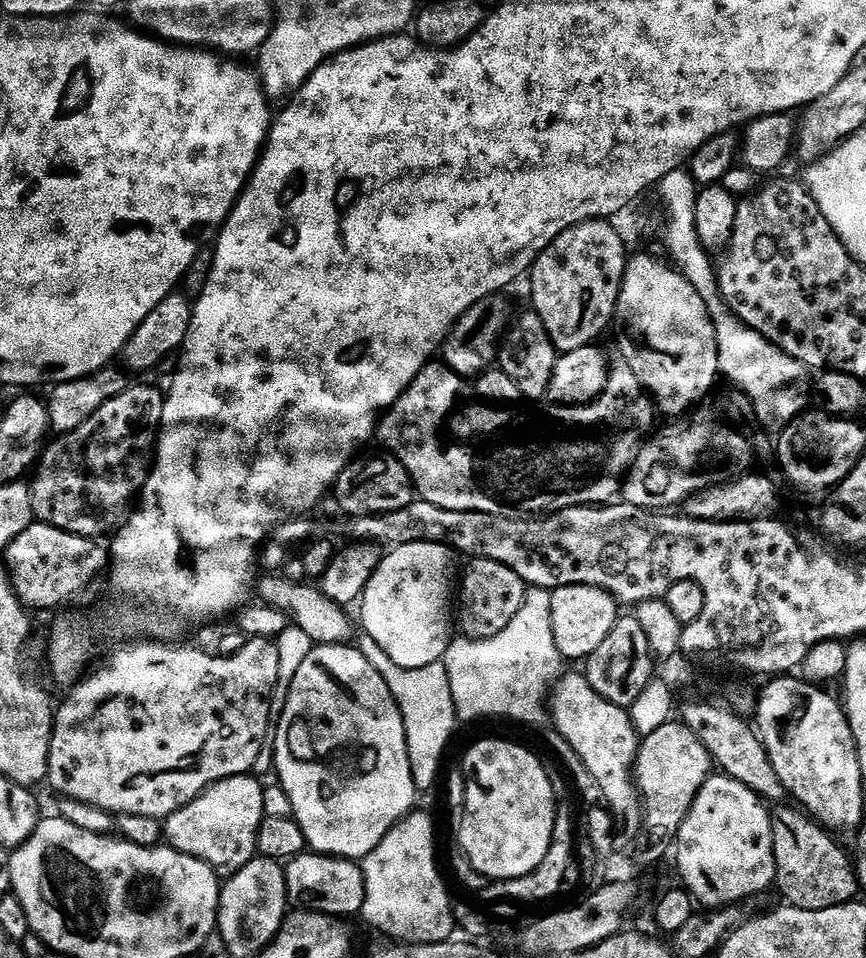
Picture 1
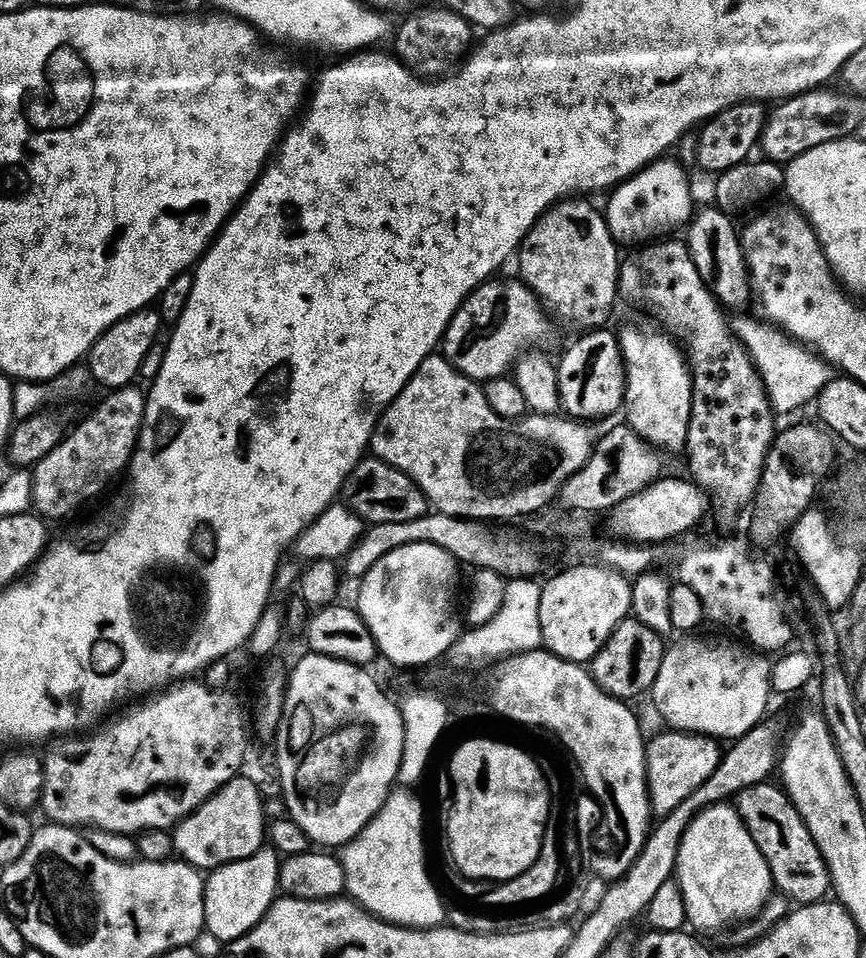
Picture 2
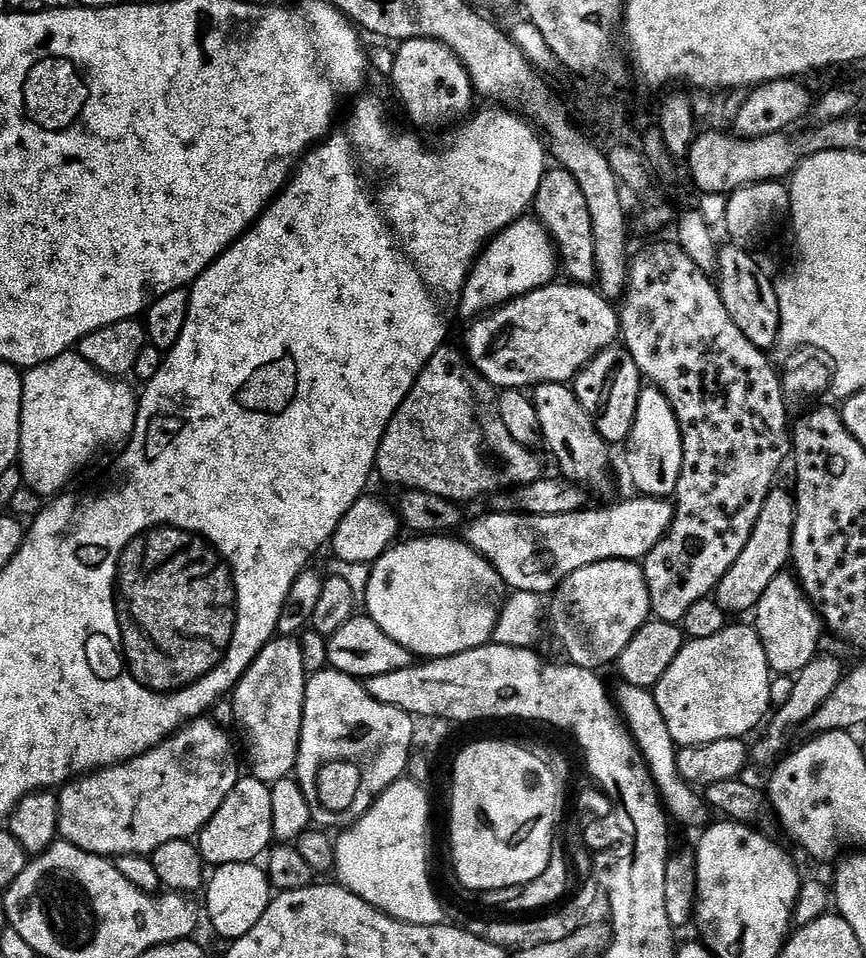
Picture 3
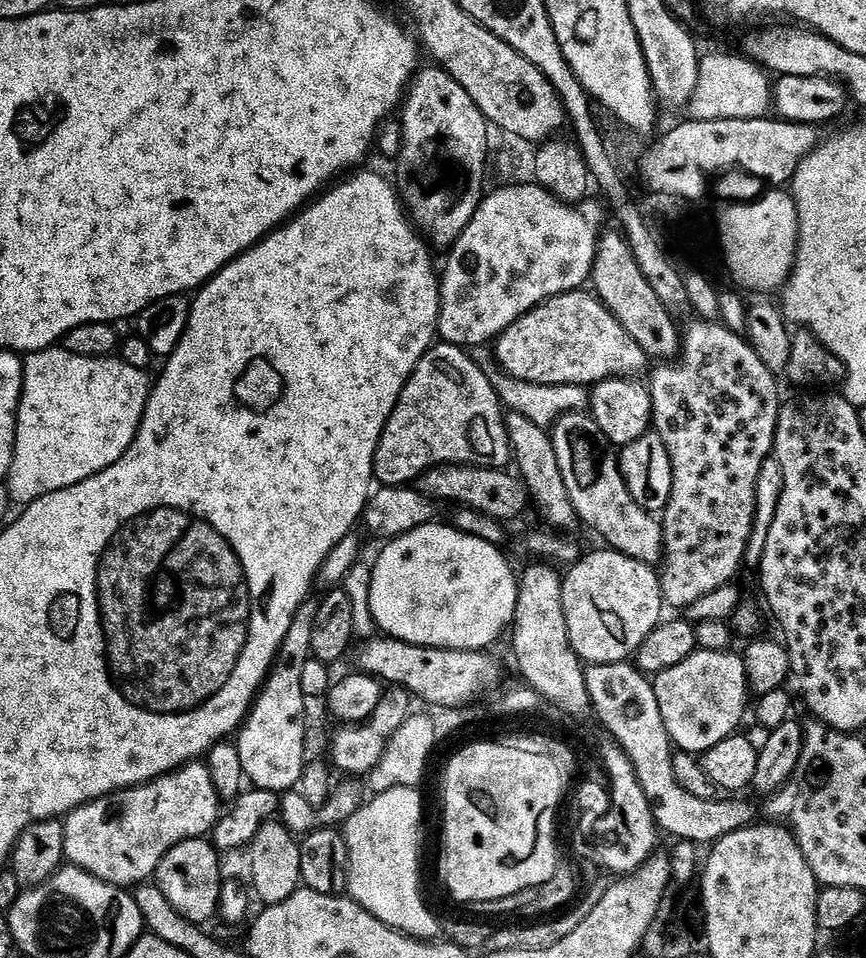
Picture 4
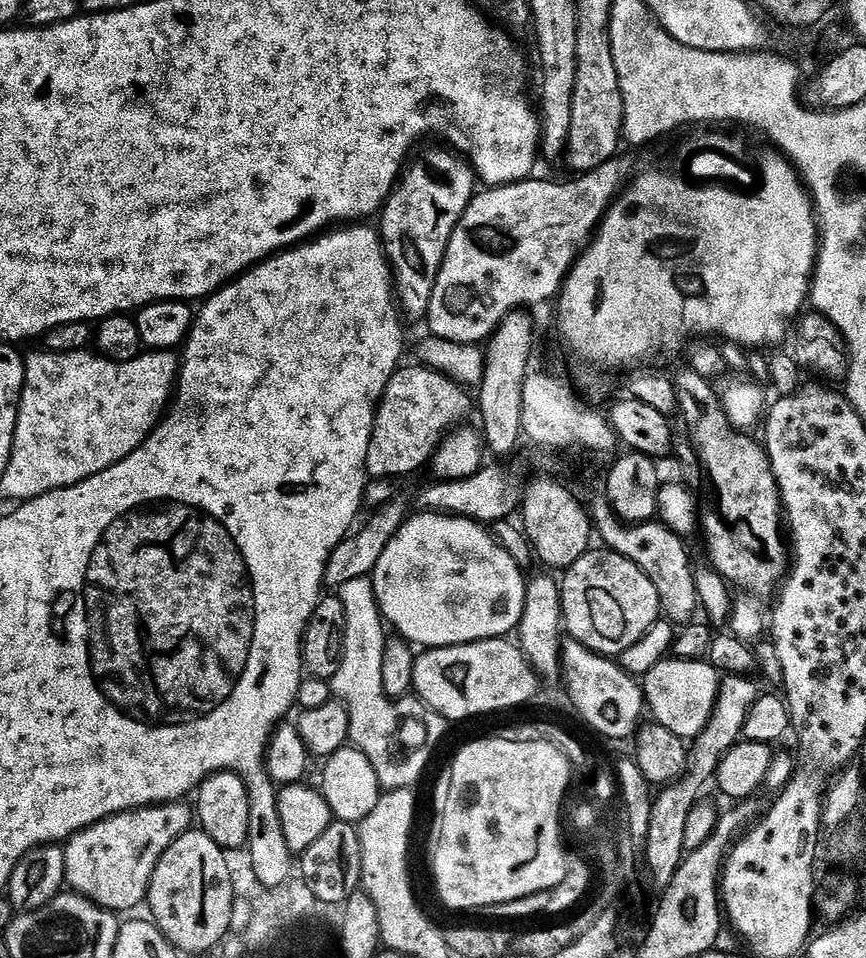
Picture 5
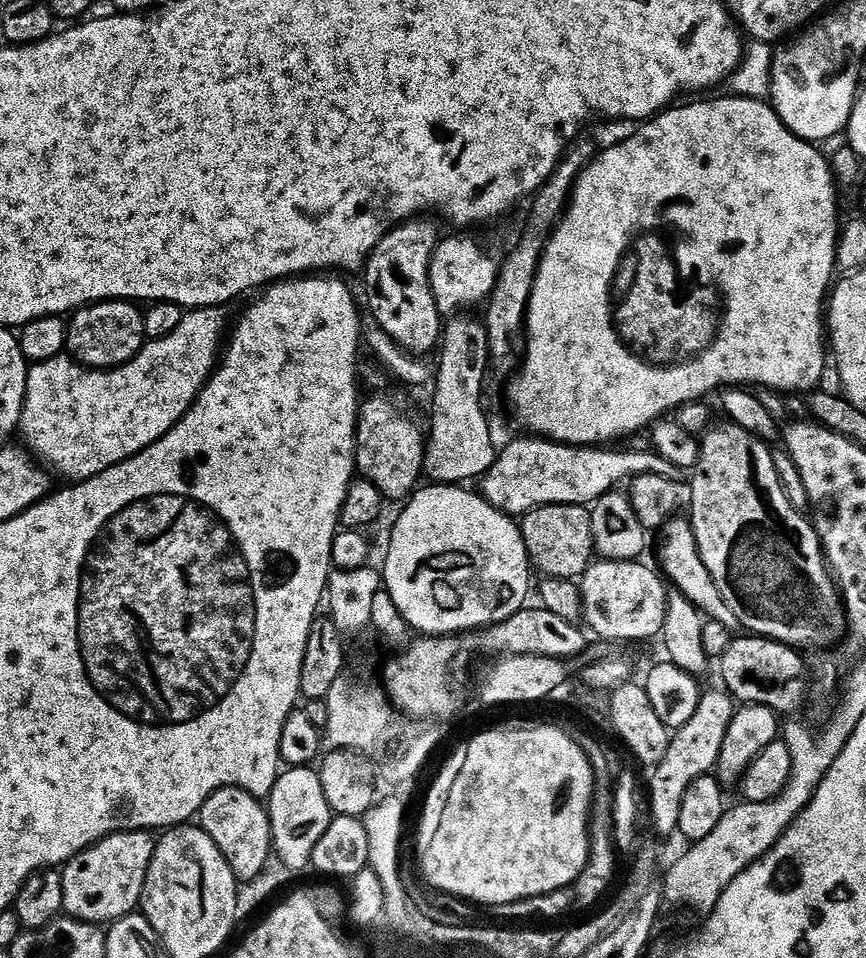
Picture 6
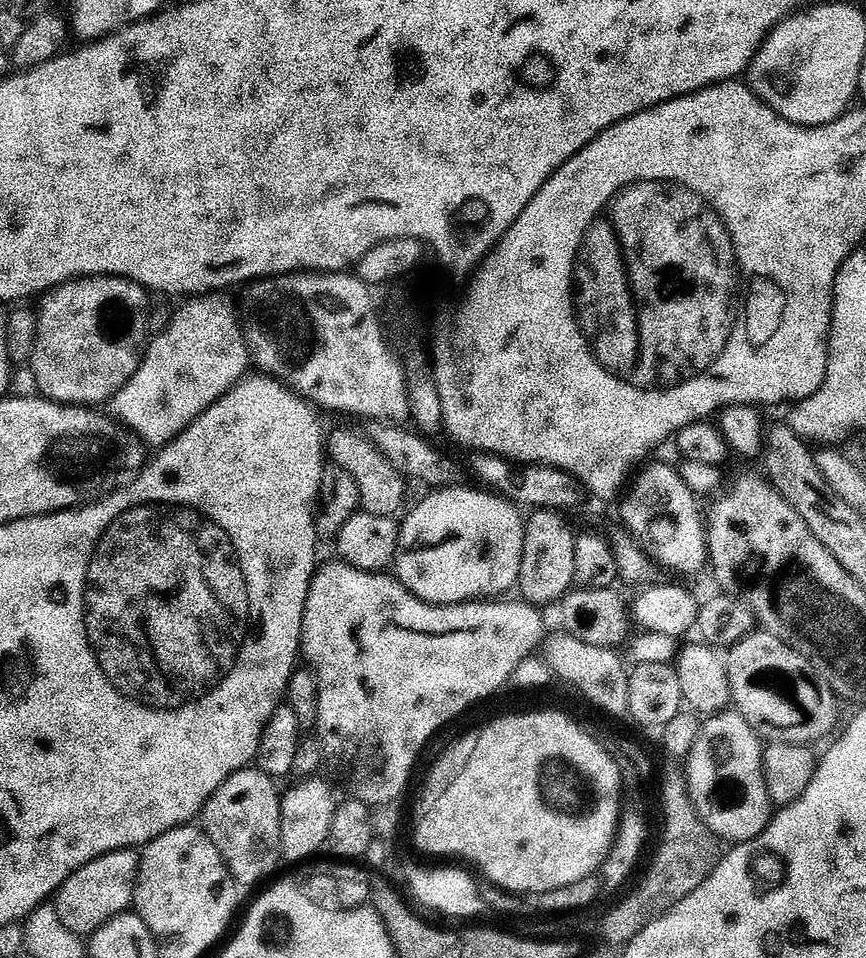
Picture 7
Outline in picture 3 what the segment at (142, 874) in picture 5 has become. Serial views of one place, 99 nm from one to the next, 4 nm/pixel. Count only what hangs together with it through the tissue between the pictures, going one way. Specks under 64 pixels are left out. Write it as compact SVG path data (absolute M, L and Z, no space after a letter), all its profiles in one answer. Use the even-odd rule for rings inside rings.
M197 718L172 733L157 748L151 748L133 760L101 768L73 778L59 789L58 832L67 843L96 856L147 856L171 840L187 840L199 834L214 818L218 806L226 802L230 790L242 779L242 768L236 765L232 740L209 718Z

